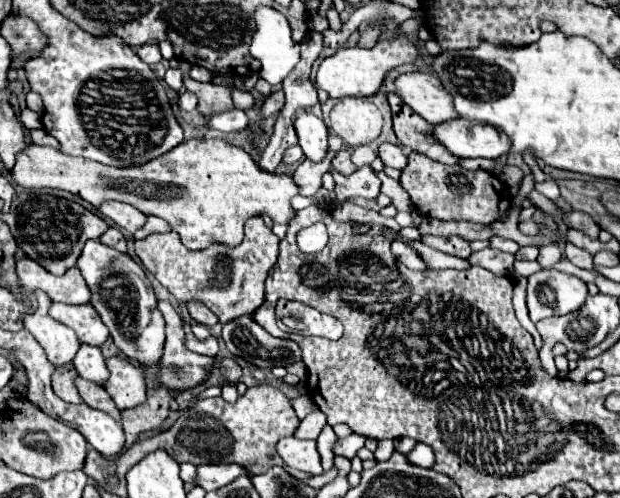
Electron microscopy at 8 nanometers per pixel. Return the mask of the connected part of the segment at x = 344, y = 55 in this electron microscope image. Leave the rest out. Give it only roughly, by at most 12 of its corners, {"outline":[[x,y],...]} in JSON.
{"outline":[[403,35],[371,49],[339,47],[315,89],[333,99],[377,93],[389,69],[419,51]]}

